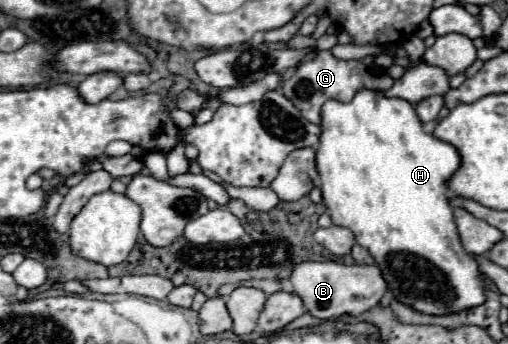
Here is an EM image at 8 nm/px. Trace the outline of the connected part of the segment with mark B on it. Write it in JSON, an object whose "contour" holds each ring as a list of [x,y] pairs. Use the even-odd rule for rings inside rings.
{"contour":[[[335,261],[297,263],[293,265],[287,283],[289,283],[289,291],[303,299],[305,311],[321,321],[339,319],[343,315],[353,315],[353,317],[361,315],[373,309],[383,297],[383,293],[387,291],[385,279],[381,277],[377,265],[343,265]]]}

